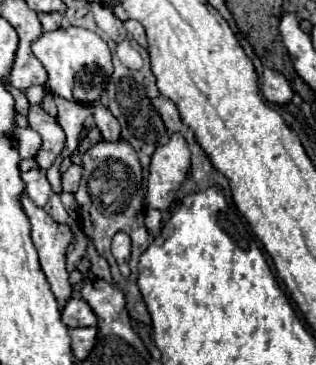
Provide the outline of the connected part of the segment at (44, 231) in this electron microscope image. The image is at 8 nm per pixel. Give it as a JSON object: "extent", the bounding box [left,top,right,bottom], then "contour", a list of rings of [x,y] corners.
{"extent":[22,195,72,307],"contour":[[[22,195],[22,205],[24,205],[24,211],[26,211],[26,215],[30,217],[30,223],[32,223],[32,243],[36,247],[38,255],[40,255],[40,265],[42,265],[42,269],[46,273],[48,283],[52,285],[52,291],[54,291],[54,295],[58,299],[58,305],[64,307],[66,301],[72,295],[72,285],[68,281],[68,269],[66,269],[66,251],[68,251],[68,247],[72,243],[72,231],[70,231],[68,225],[56,223],[50,217],[50,213],[46,209],[38,207],[28,195]]]}

